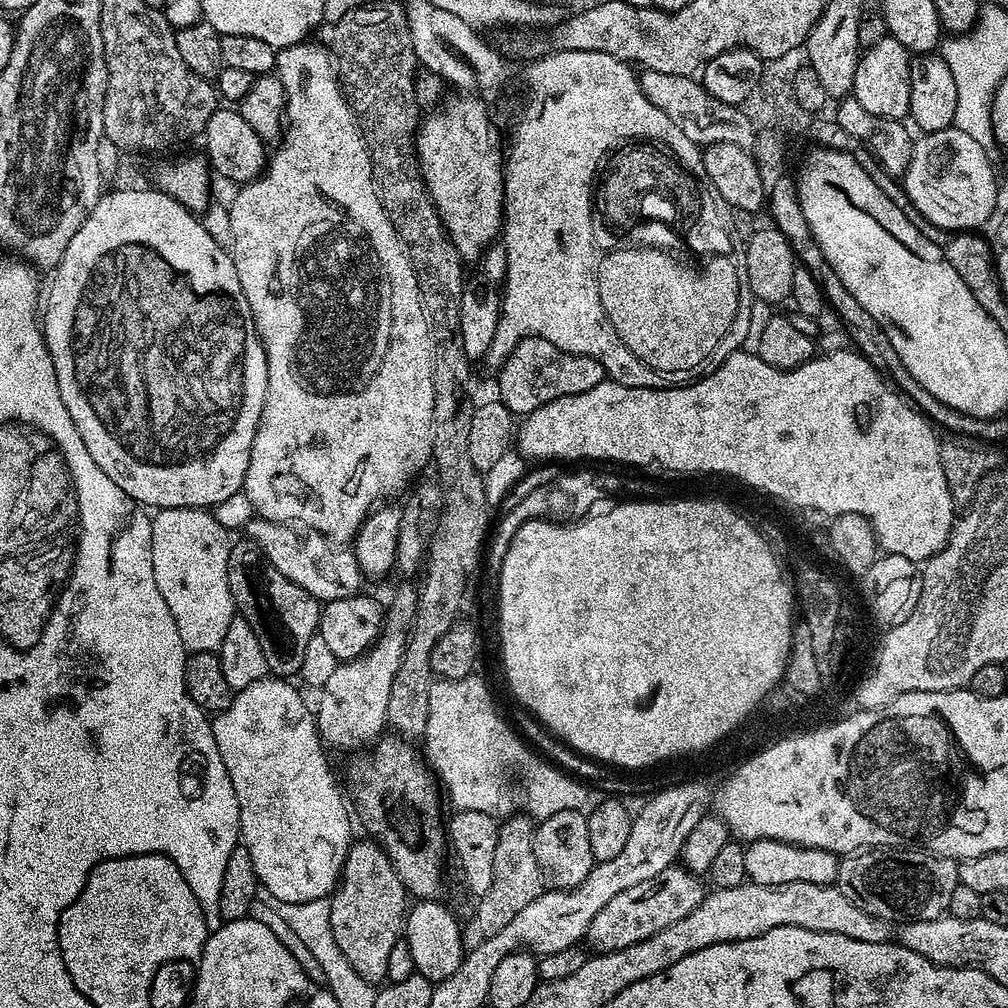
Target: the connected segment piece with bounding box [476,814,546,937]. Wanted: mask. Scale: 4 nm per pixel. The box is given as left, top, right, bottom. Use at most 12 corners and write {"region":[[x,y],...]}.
{"region":[[509,816],[494,882],[479,897],[481,937],[498,934],[545,891],[533,821]]}

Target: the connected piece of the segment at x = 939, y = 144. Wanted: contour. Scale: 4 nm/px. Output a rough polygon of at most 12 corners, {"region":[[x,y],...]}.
{"region":[[955,126],[923,133],[908,204],[949,233],[997,211],[989,149]]}

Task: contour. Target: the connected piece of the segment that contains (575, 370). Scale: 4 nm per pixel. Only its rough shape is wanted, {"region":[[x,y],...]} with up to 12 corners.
{"region":[[526,336],[499,400],[520,418],[606,379],[594,358]]}

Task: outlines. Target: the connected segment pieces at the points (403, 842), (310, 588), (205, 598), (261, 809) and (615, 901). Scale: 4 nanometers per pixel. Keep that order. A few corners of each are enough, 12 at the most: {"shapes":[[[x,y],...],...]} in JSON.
{"shapes":[[[396,734],[356,776],[354,812],[409,897],[444,876],[442,788]],[[252,518],[247,539],[321,602],[366,580],[351,547]],[[207,509],[151,517],[154,582],[185,653],[238,615],[231,538]],[[287,679],[211,722],[259,887],[331,897],[354,843]],[[673,866],[594,914],[597,953],[634,946],[704,901],[697,873]]]}

